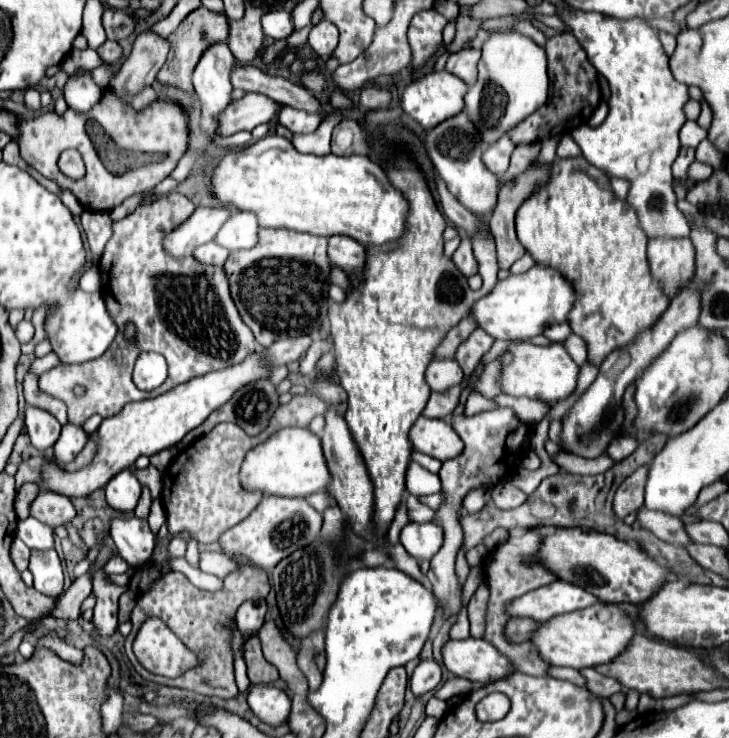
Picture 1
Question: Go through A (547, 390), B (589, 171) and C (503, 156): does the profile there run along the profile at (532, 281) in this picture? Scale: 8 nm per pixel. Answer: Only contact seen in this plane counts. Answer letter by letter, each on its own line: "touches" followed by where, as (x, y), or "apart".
A: touches (519, 340)
B: touches (566, 280)
C: apart

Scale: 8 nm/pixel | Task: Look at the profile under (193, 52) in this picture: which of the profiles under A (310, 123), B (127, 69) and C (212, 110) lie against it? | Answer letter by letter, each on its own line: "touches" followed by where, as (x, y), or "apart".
A: apart
B: touches (166, 57)
C: touches (199, 60)

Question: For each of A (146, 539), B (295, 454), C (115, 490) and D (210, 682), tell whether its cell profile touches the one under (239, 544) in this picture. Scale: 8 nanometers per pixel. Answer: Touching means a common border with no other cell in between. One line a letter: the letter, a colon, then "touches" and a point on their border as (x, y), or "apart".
A: apart
B: touches (284, 496)
C: apart
D: touches (256, 566)

